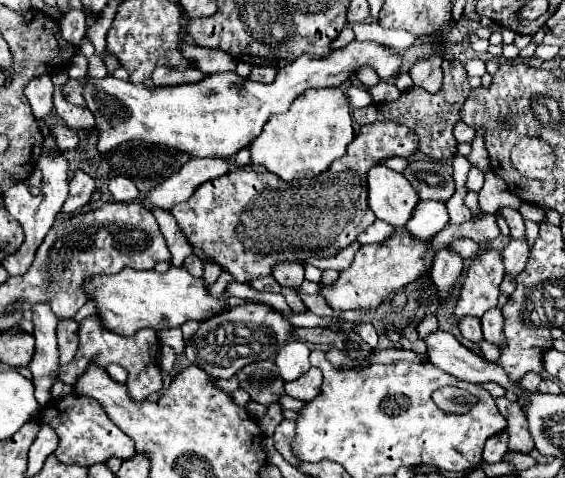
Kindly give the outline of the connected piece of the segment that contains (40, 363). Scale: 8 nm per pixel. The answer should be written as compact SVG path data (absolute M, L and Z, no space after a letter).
M38 304L32 308L34 312L34 340L36 350L28 370L32 372L32 382L36 388L36 398L40 408L50 402L50 388L58 378L58 346L56 346L56 324L58 318L52 314L50 306Z

